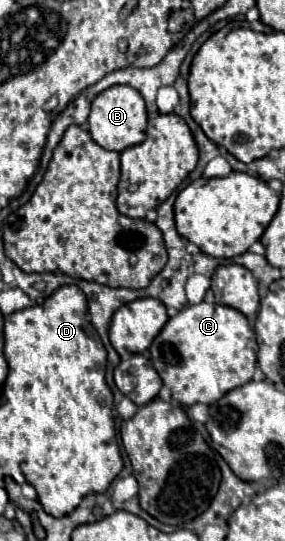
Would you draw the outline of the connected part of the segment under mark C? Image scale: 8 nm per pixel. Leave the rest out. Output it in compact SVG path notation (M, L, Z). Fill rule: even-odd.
M189 305L171 317L149 347L151 363L181 405L219 401L227 391L251 381L257 363L255 331L247 317L227 305Z

